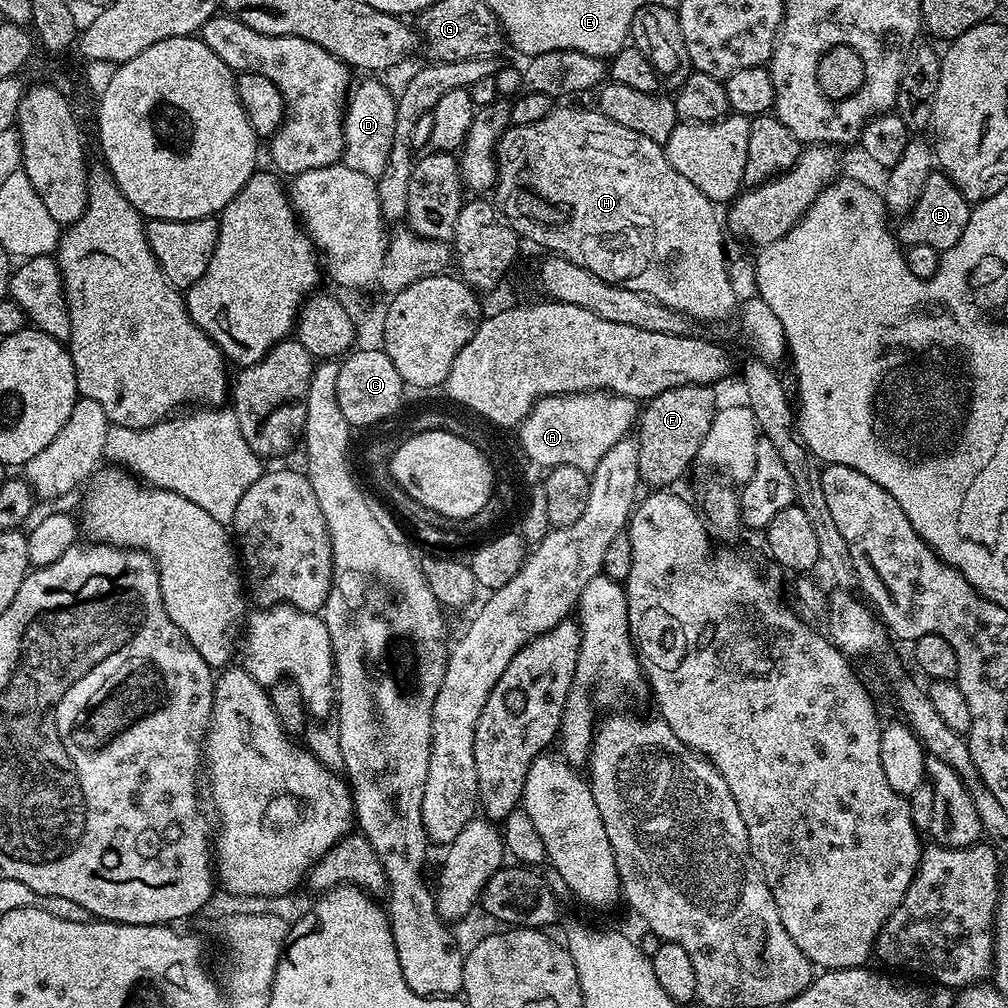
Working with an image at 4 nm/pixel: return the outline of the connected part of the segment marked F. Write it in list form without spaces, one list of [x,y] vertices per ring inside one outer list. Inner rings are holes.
[[[683,384],[653,396],[643,405],[638,420],[638,470],[645,485],[667,489],[683,478],[692,463],[697,463],[702,442],[710,434],[710,422],[714,422],[718,411],[716,390],[707,384]]]

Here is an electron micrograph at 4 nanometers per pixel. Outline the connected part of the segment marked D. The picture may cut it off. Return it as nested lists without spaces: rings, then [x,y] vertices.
[[[364,78],[360,85],[351,89],[344,110],[344,155],[342,162],[354,170],[373,178],[386,170],[386,158],[390,158],[390,142],[394,138],[394,114],[396,113],[396,96],[380,78]]]

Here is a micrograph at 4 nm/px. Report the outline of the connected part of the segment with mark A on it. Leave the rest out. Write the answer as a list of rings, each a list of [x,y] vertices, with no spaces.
[[[578,392],[566,396],[544,396],[533,404],[528,411],[528,417],[518,425],[520,431],[519,451],[523,453],[533,465],[541,464],[544,470],[551,470],[558,466],[578,466],[578,470],[591,473],[598,466],[602,454],[610,450],[620,440],[633,431],[638,420],[637,401],[628,396],[613,396],[611,392]]]

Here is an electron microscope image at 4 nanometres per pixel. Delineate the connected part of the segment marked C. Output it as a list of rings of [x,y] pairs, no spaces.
[[[383,347],[359,348],[347,353],[339,361],[338,370],[338,407],[349,426],[356,430],[390,419],[399,410],[406,393],[405,382],[394,367],[394,362],[390,362],[384,353]]]

